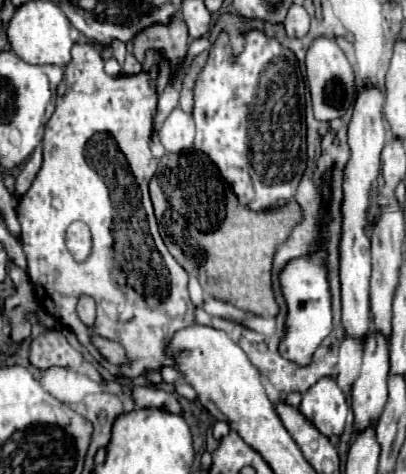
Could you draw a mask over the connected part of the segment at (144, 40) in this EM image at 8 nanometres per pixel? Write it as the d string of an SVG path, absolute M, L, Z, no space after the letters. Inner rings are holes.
M175 16L167 26L151 26L133 40L133 54L139 64L145 62L145 52L159 52L171 68L171 80L177 76L177 70L183 66L189 48L189 34L185 22Z

